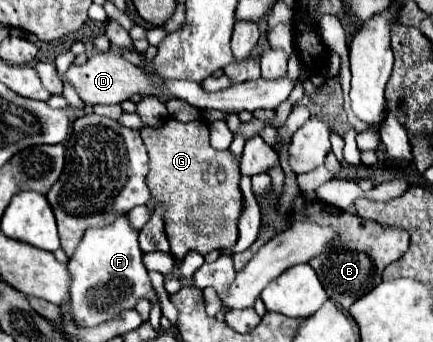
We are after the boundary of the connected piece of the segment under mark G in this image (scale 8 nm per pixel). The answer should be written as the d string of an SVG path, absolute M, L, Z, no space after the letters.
M166 119L160 127L144 127L142 139L150 159L150 171L146 185L152 197L166 205L164 223L170 241L170 253L176 259L184 259L188 251L198 251L208 255L214 249L232 249L238 241L238 219L244 209L244 197L240 191L240 159L232 155L230 149L218 151L210 145L210 129L204 119L182 123L178 119Z

